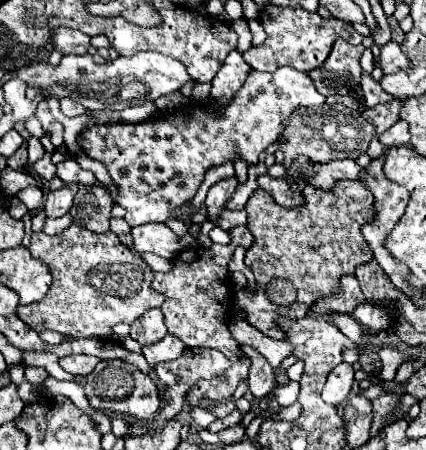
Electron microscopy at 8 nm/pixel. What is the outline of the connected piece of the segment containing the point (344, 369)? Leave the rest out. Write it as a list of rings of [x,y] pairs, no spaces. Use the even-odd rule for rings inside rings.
[[[338,364],[326,380],[326,386],[322,390],[322,400],[334,406],[344,402],[352,388],[352,382],[354,382],[354,366]]]

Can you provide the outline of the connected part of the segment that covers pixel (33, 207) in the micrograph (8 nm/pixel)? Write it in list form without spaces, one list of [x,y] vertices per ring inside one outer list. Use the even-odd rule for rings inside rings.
[[[26,188],[26,190],[22,190],[22,192],[18,192],[16,194],[26,206],[28,206],[28,210],[30,212],[38,212],[44,204],[44,194],[42,194],[42,190],[38,190],[38,188]]]

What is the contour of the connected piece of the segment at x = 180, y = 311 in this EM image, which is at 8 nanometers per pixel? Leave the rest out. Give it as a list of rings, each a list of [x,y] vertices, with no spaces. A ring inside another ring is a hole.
[[[236,226],[230,230],[230,234],[232,234],[232,244],[228,244],[228,246],[212,244],[210,248],[198,246],[198,248],[184,250],[178,256],[174,268],[166,274],[156,272],[154,282],[152,282],[152,288],[160,290],[166,296],[160,310],[164,314],[164,324],[168,328],[168,334],[174,334],[176,338],[180,338],[188,348],[194,348],[194,346],[196,348],[214,348],[214,350],[220,350],[226,358],[232,358],[232,370],[228,370],[228,378],[224,382],[198,382],[190,390],[190,394],[188,394],[190,408],[196,408],[202,398],[206,398],[210,402],[228,400],[234,394],[238,382],[248,376],[250,360],[242,354],[240,344],[228,332],[228,324],[232,320],[232,312],[228,308],[228,298],[232,298],[232,294],[230,294],[230,282],[226,276],[226,272],[228,272],[226,266],[234,254],[236,246],[248,248],[252,244],[252,234],[246,226]]]

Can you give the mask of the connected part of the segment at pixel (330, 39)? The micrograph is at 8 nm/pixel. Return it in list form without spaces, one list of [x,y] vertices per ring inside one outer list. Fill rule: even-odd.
[[[264,6],[260,10],[260,22],[266,30],[266,40],[260,46],[252,46],[248,52],[242,54],[244,62],[258,72],[276,72],[280,66],[292,66],[300,72],[310,72],[328,58],[332,44],[342,38],[353,45],[362,43],[362,36],[352,28],[352,24],[336,18],[320,18],[316,12],[308,12],[300,6]]]

